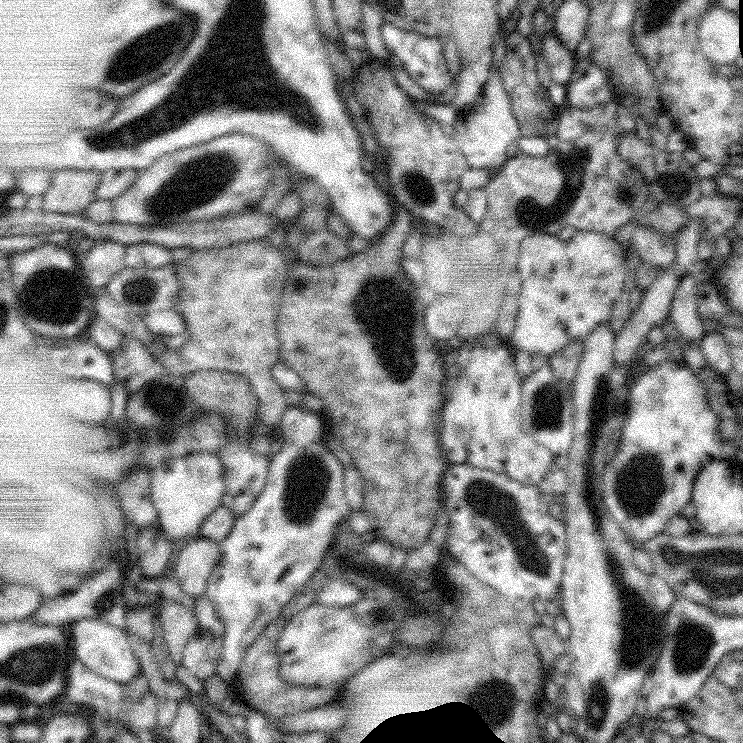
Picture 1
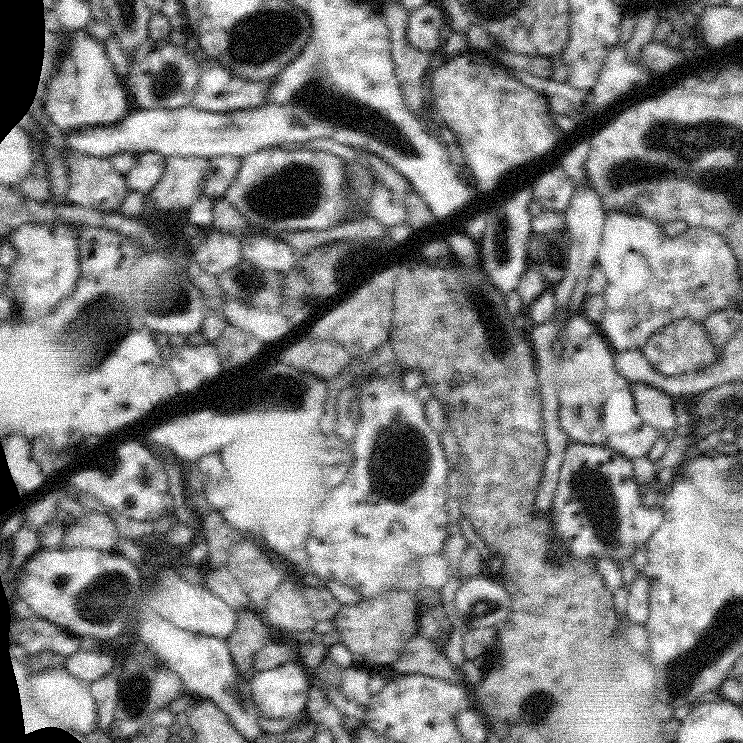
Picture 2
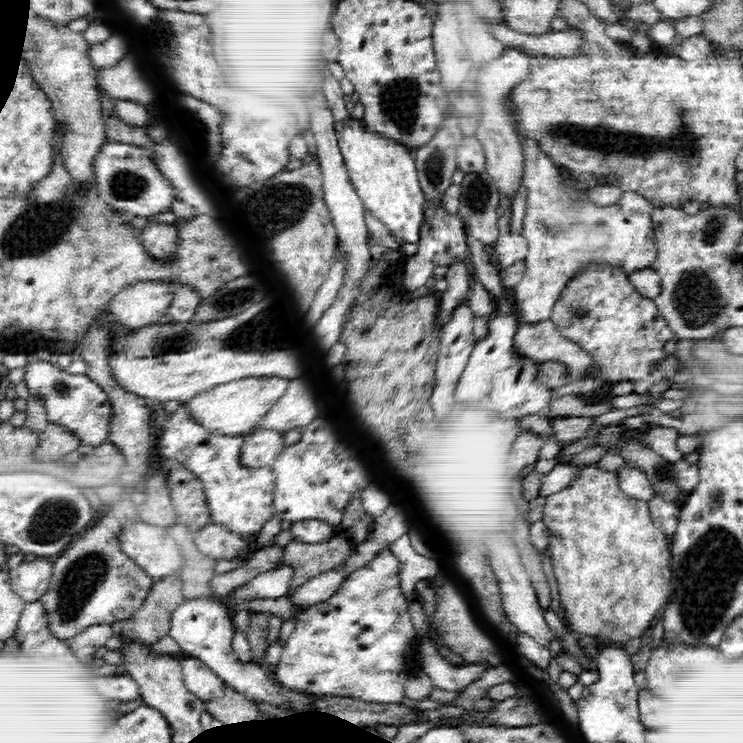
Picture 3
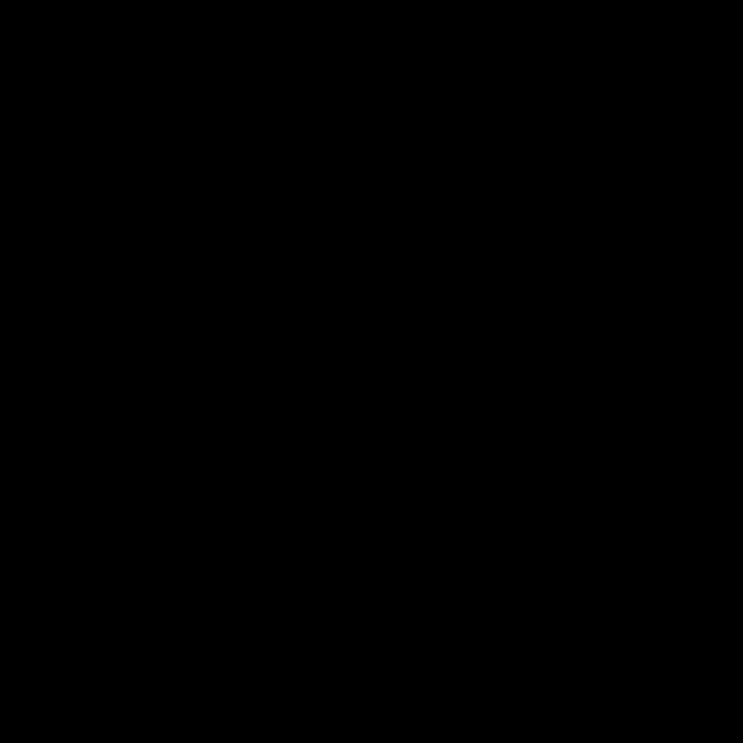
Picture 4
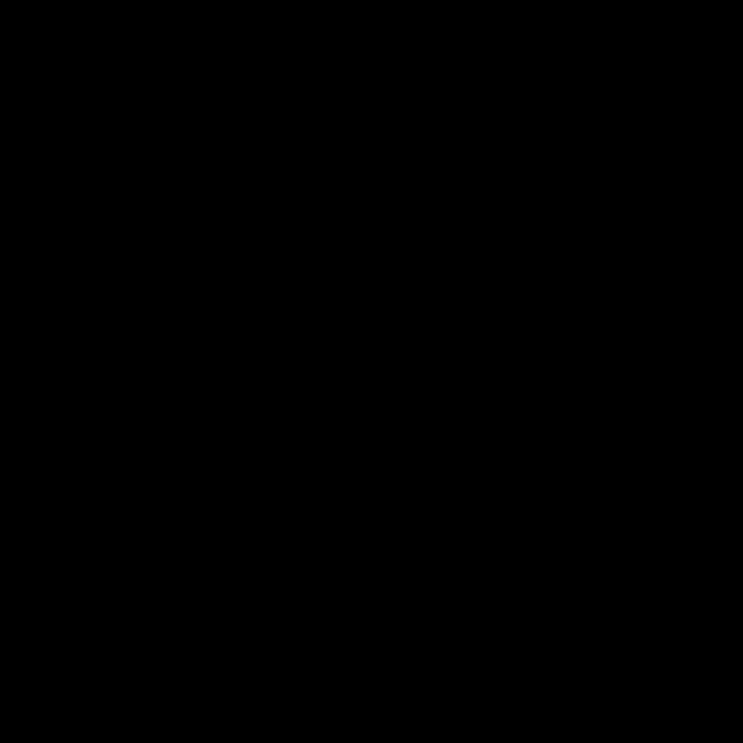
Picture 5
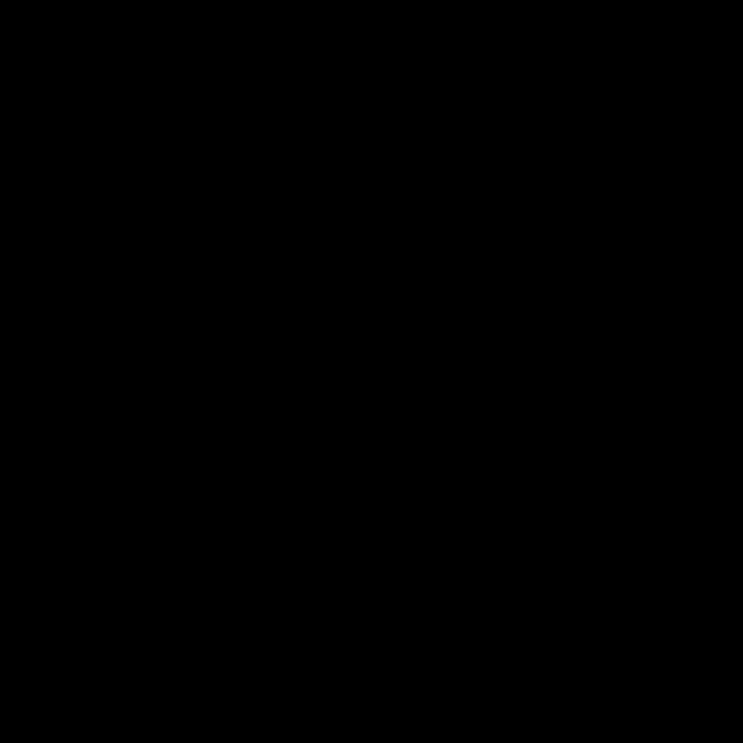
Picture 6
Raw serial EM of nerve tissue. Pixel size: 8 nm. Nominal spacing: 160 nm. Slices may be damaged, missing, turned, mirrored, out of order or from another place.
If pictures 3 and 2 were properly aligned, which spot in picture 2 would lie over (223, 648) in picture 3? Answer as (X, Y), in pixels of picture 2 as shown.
(304, 721)

